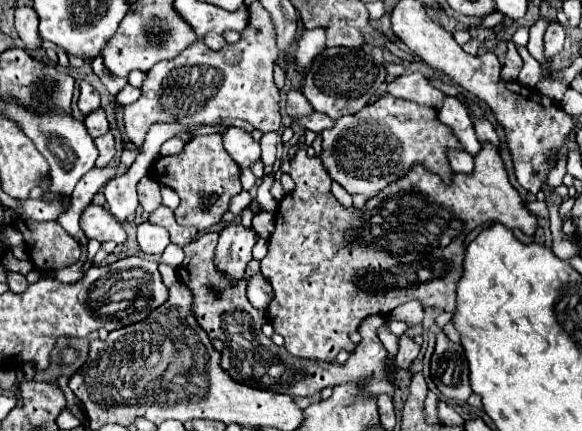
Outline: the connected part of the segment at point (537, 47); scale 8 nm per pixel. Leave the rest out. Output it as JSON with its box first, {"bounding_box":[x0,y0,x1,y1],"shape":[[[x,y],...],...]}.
{"bounding_box":[527,18,547,70],"shape":[[[539,18],[533,26],[531,26],[531,36],[529,36],[529,44],[527,44],[527,50],[531,52],[533,58],[537,58],[543,66],[543,70],[547,70],[547,62],[543,62],[543,30],[547,28],[547,20],[545,18]]]}

